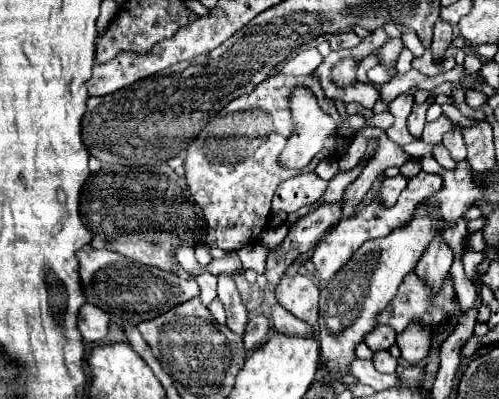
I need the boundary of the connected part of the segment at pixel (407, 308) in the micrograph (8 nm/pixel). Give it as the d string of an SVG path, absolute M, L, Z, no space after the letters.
M410 274L402 282L402 288L398 290L396 298L390 302L386 312L382 312L378 322L390 324L396 332L402 332L408 326L408 322L422 320L422 322L432 322L434 328L438 330L440 322L444 322L450 314L456 312L452 300L454 300L454 288L450 280L446 282L442 294L432 296L430 292L426 292L426 286L418 284L418 278Z

